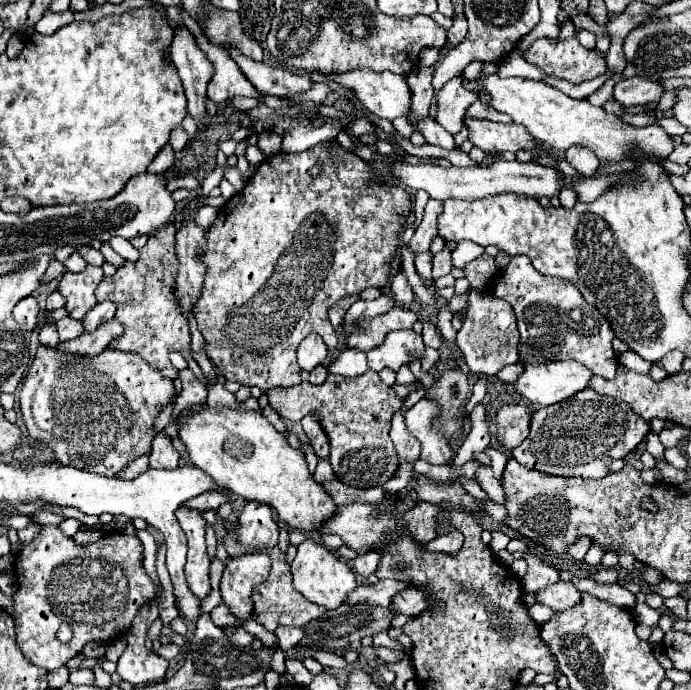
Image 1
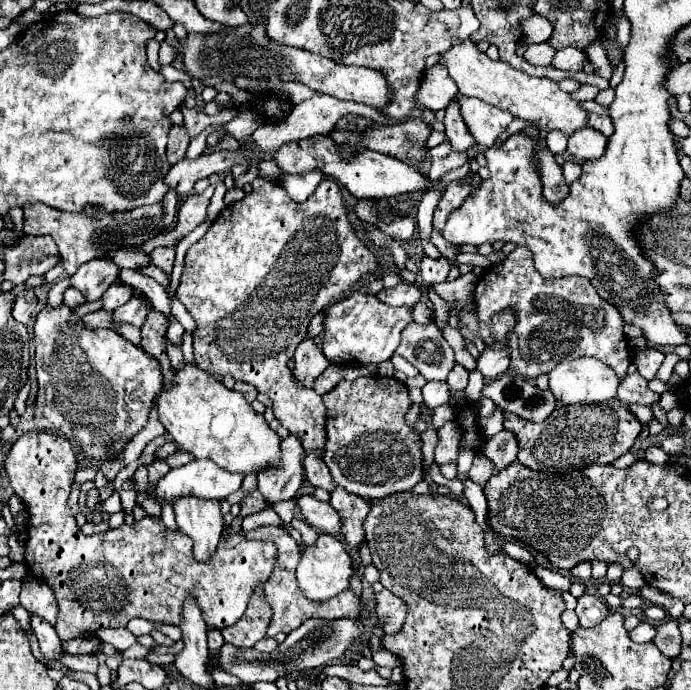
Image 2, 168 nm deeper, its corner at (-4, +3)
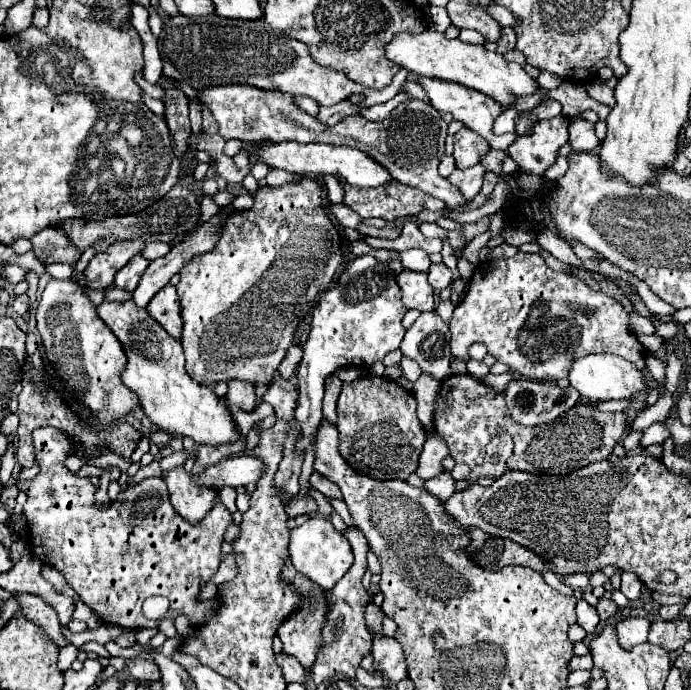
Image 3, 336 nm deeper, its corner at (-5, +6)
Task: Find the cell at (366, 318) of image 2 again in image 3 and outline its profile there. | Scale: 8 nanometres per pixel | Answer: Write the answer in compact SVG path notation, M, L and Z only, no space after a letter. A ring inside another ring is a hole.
M358 256L344 268L334 284L336 286L318 298L312 312L312 330L308 342L304 344L304 358L296 372L300 398L294 414L298 424L294 456L306 454L312 446L312 436L322 420L326 376L334 374L342 364L370 368L374 362L382 362L388 352L400 346L406 332L402 326L402 316L408 308L402 306L396 276L388 264L378 262L372 256Z

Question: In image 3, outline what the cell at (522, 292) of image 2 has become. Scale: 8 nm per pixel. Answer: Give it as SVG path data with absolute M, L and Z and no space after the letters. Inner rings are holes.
M518 252L512 258L480 262L468 284L466 298L454 310L454 316L450 320L450 332L450 346L454 358L466 358L468 346L480 342L486 344L490 356L510 366L514 374L526 376L530 380L554 382L558 378L564 378L574 358L582 358L594 352L610 352L622 356L628 362L644 358L644 346L636 340L634 334L628 332L628 312L622 308L622 304L602 294L600 290L590 288L574 274L554 272L546 266L540 254Z

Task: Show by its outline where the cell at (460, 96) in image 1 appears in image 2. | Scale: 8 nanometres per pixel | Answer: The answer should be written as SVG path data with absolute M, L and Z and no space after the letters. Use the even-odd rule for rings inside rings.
M455 103L447 105L447 115L445 115L443 125L445 125L445 133L447 133L447 139L453 147L453 151L463 153L475 145L473 135L469 133L469 129L467 129L461 113L459 113L459 105L455 105Z

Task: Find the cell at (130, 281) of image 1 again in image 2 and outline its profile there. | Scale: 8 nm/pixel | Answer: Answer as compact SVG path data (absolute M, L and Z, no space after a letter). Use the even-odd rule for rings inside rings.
M153 307L149 309L149 317L145 321L145 325L141 327L141 345L145 351L149 351L151 355L155 355L161 363L161 369L163 369L163 375L165 375L165 381L173 381L173 373L171 373L171 363L169 363L169 357L165 353L165 341L163 341L163 335L167 331L167 319L155 311Z

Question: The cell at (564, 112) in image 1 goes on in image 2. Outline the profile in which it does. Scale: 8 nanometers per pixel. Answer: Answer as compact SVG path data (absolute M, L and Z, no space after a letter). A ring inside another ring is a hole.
M471 39L453 41L453 45L451 45L445 53L439 53L439 63L441 63L443 67L447 67L449 77L451 77L451 79L457 83L457 87L459 87L459 93L463 93L463 95L467 95L467 97L477 97L477 99L481 99L481 101L487 101L487 103L499 107L501 111L513 113L513 115L519 117L519 119L535 121L535 123L539 123L539 125L543 127L543 131L561 129L565 135L571 135L573 131L577 131L577 129L581 129L581 127L587 125L587 115L589 115L589 113L585 113L585 111L579 107L579 103L577 103L575 99L571 99L569 93L561 91L555 81L551 81L551 79L547 79L547 77L533 77L533 75L527 75L527 73L523 73L523 71L519 71L519 69L513 69L511 65L503 63L501 59L499 59L499 61L491 61L491 59L487 57L487 53L479 51L477 45L475 45Z

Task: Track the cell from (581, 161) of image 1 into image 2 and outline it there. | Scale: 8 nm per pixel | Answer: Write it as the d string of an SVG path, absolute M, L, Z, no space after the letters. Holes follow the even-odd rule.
M585 127L585 129L577 129L577 133L569 137L567 151L577 159L587 161L601 157L605 153L605 145L607 145L607 137L603 137L593 127Z

